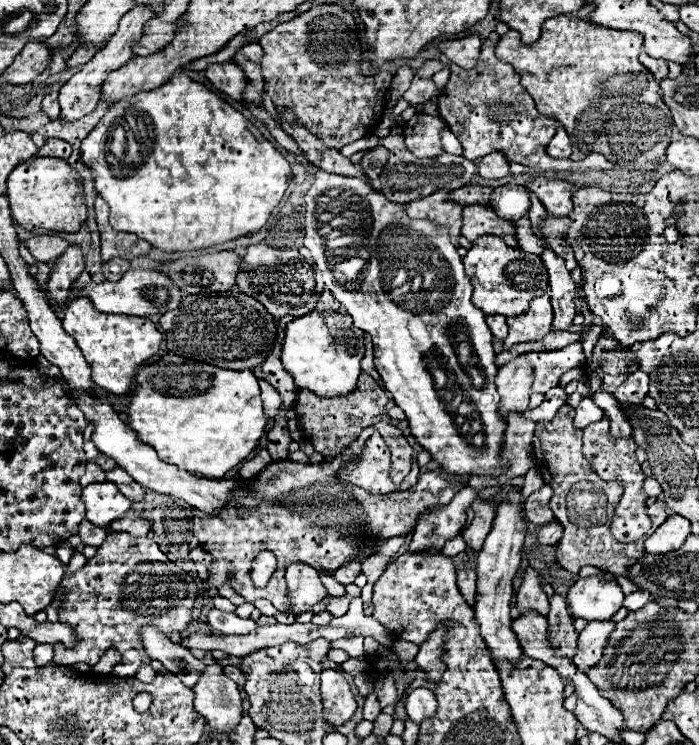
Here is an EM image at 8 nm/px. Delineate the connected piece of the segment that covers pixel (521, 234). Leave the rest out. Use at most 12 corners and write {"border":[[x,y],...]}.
{"border":[[528,217],[516,223],[520,249],[542,255],[544,241],[532,231]]}

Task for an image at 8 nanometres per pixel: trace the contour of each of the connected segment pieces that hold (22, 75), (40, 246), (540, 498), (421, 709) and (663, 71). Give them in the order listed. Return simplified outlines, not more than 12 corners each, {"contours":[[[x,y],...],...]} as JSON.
{"contours":[[[26,43],[2,73],[12,85],[30,83],[52,59],[44,43]],[[34,235],[24,245],[42,263],[68,247],[58,235]],[[544,485],[526,501],[524,513],[530,523],[554,521],[548,507],[552,489]],[[426,687],[412,689],[404,707],[412,721],[436,713],[436,697]],[[641,52],[638,59],[658,81],[668,77],[668,63]]]}

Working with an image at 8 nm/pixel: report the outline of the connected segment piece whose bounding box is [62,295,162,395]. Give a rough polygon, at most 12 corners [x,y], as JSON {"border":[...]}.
{"border":[[84,295],[62,327],[94,383],[128,393],[158,351],[150,319],[100,313]]}

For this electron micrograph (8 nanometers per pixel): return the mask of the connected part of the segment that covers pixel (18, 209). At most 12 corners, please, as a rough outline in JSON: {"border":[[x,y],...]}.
{"border":[[32,157],[8,177],[16,223],[76,233],[86,221],[80,173]]}

